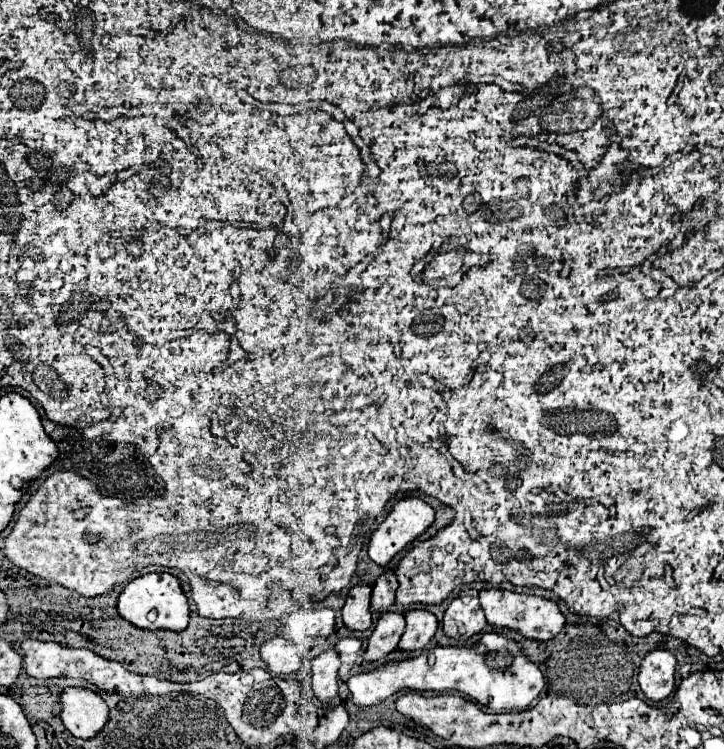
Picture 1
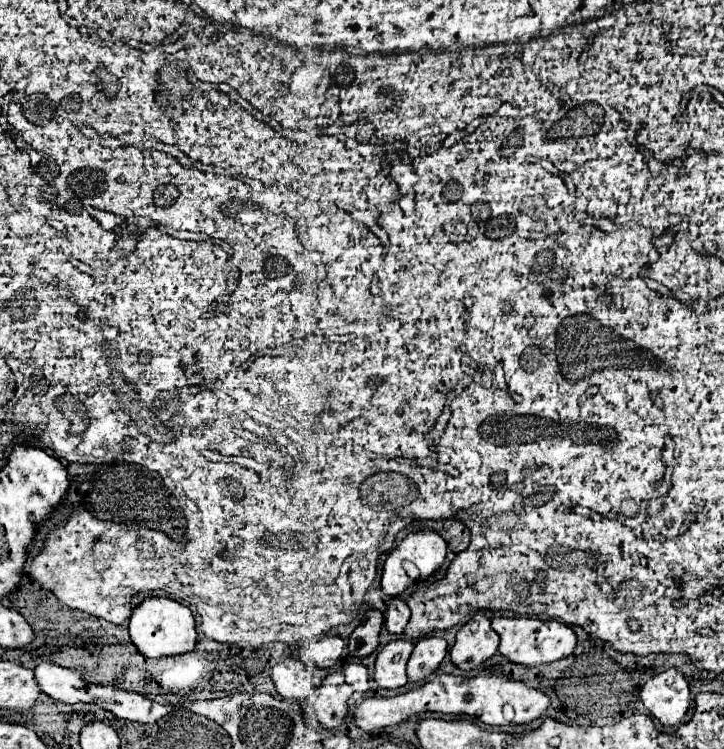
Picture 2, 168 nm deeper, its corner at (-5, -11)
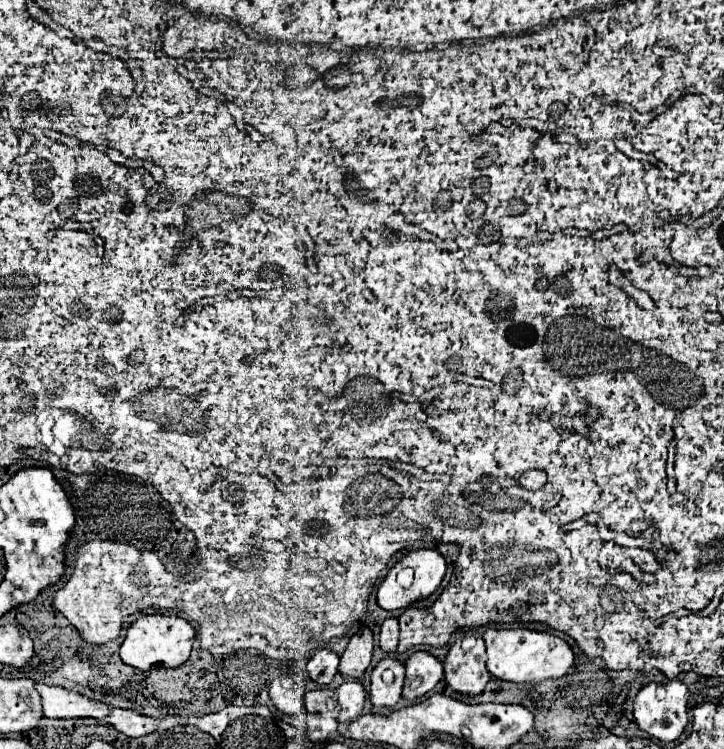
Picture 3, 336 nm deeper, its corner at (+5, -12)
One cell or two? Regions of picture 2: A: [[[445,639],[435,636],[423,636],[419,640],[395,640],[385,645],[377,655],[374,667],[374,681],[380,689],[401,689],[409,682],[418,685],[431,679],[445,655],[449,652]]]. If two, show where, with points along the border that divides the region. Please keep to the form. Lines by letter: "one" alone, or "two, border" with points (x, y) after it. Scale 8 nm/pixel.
A: two, border (414, 641), (412, 651), (405, 665), (408, 682)

